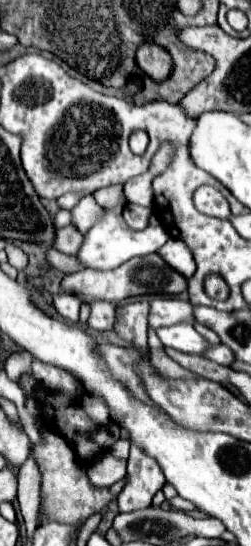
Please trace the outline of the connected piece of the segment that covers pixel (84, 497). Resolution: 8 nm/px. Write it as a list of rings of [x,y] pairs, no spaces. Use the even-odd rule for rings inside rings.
[[[43,430],[41,432],[45,442],[41,446],[35,446],[35,458],[39,462],[39,470],[43,476],[41,488],[45,492],[45,502],[43,502],[43,518],[41,524],[47,520],[56,520],[65,524],[84,522],[89,516],[103,510],[113,498],[119,496],[125,480],[115,482],[109,488],[91,488],[89,478],[85,474],[85,464],[77,458],[77,454],[71,452],[63,436],[59,436],[53,430]]]

